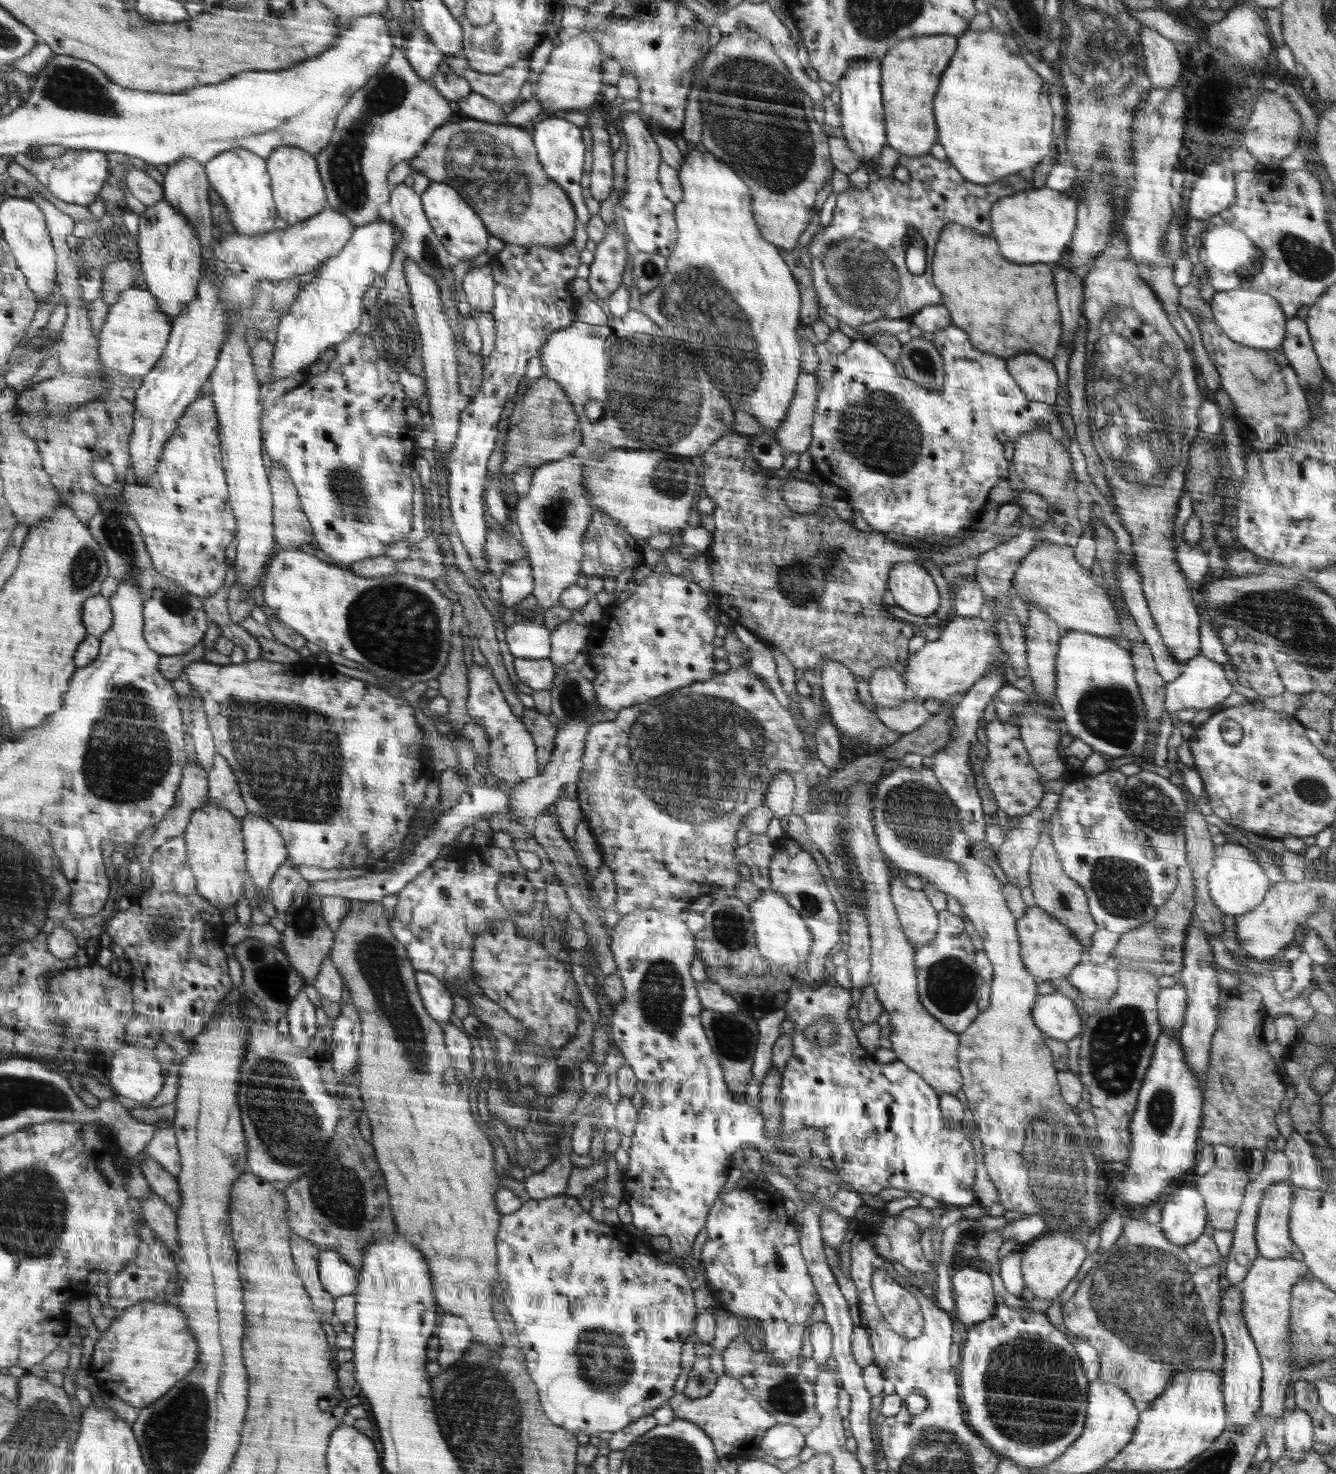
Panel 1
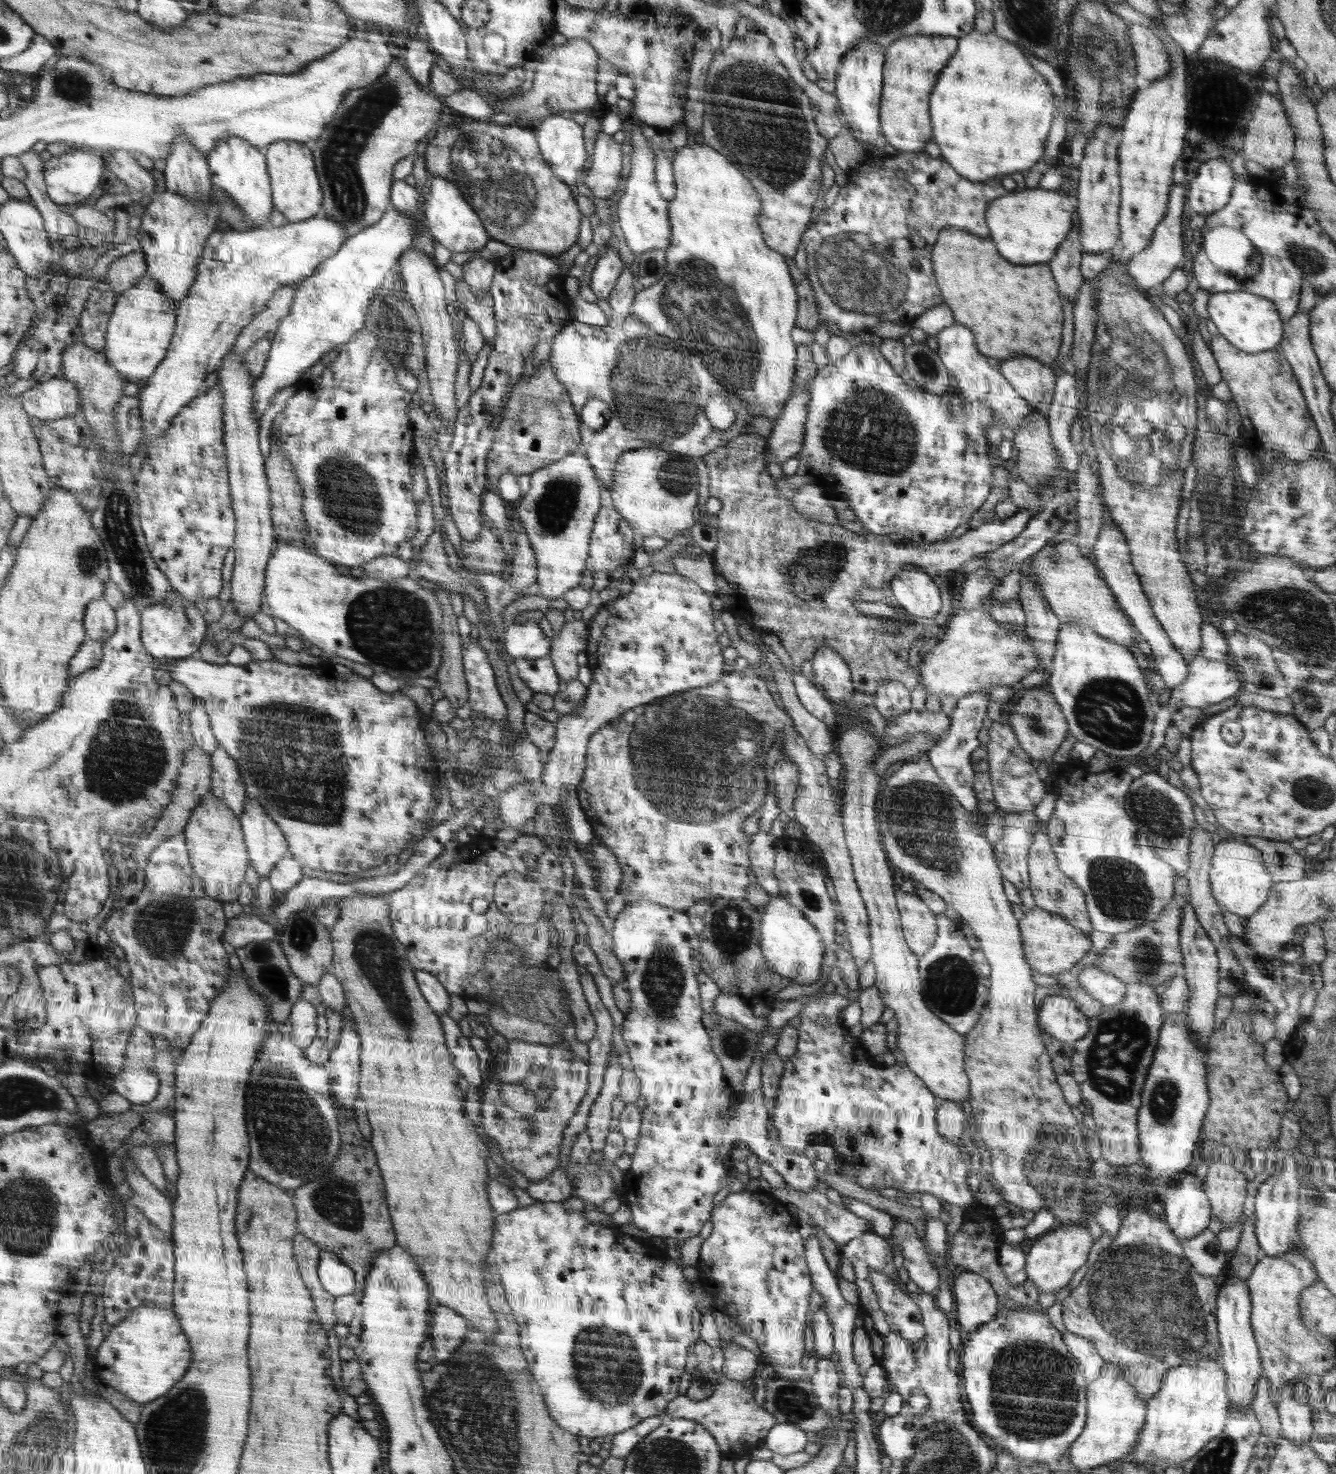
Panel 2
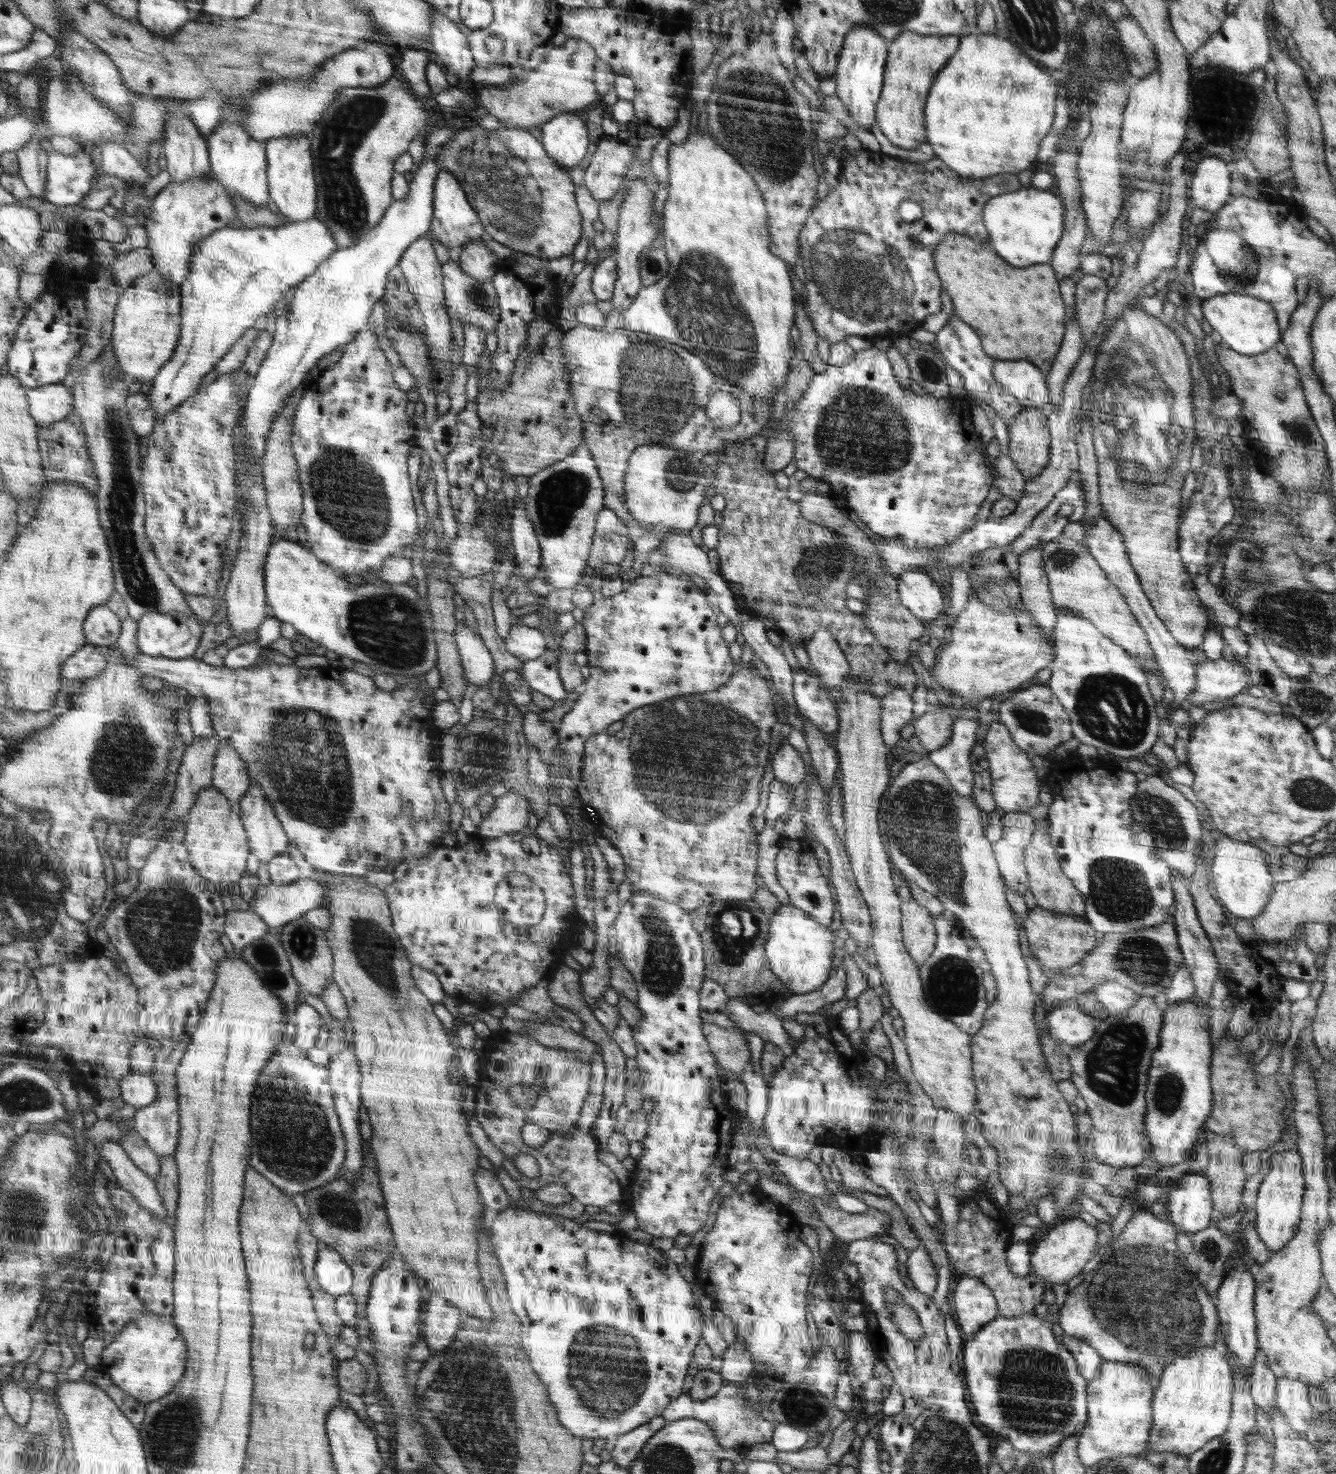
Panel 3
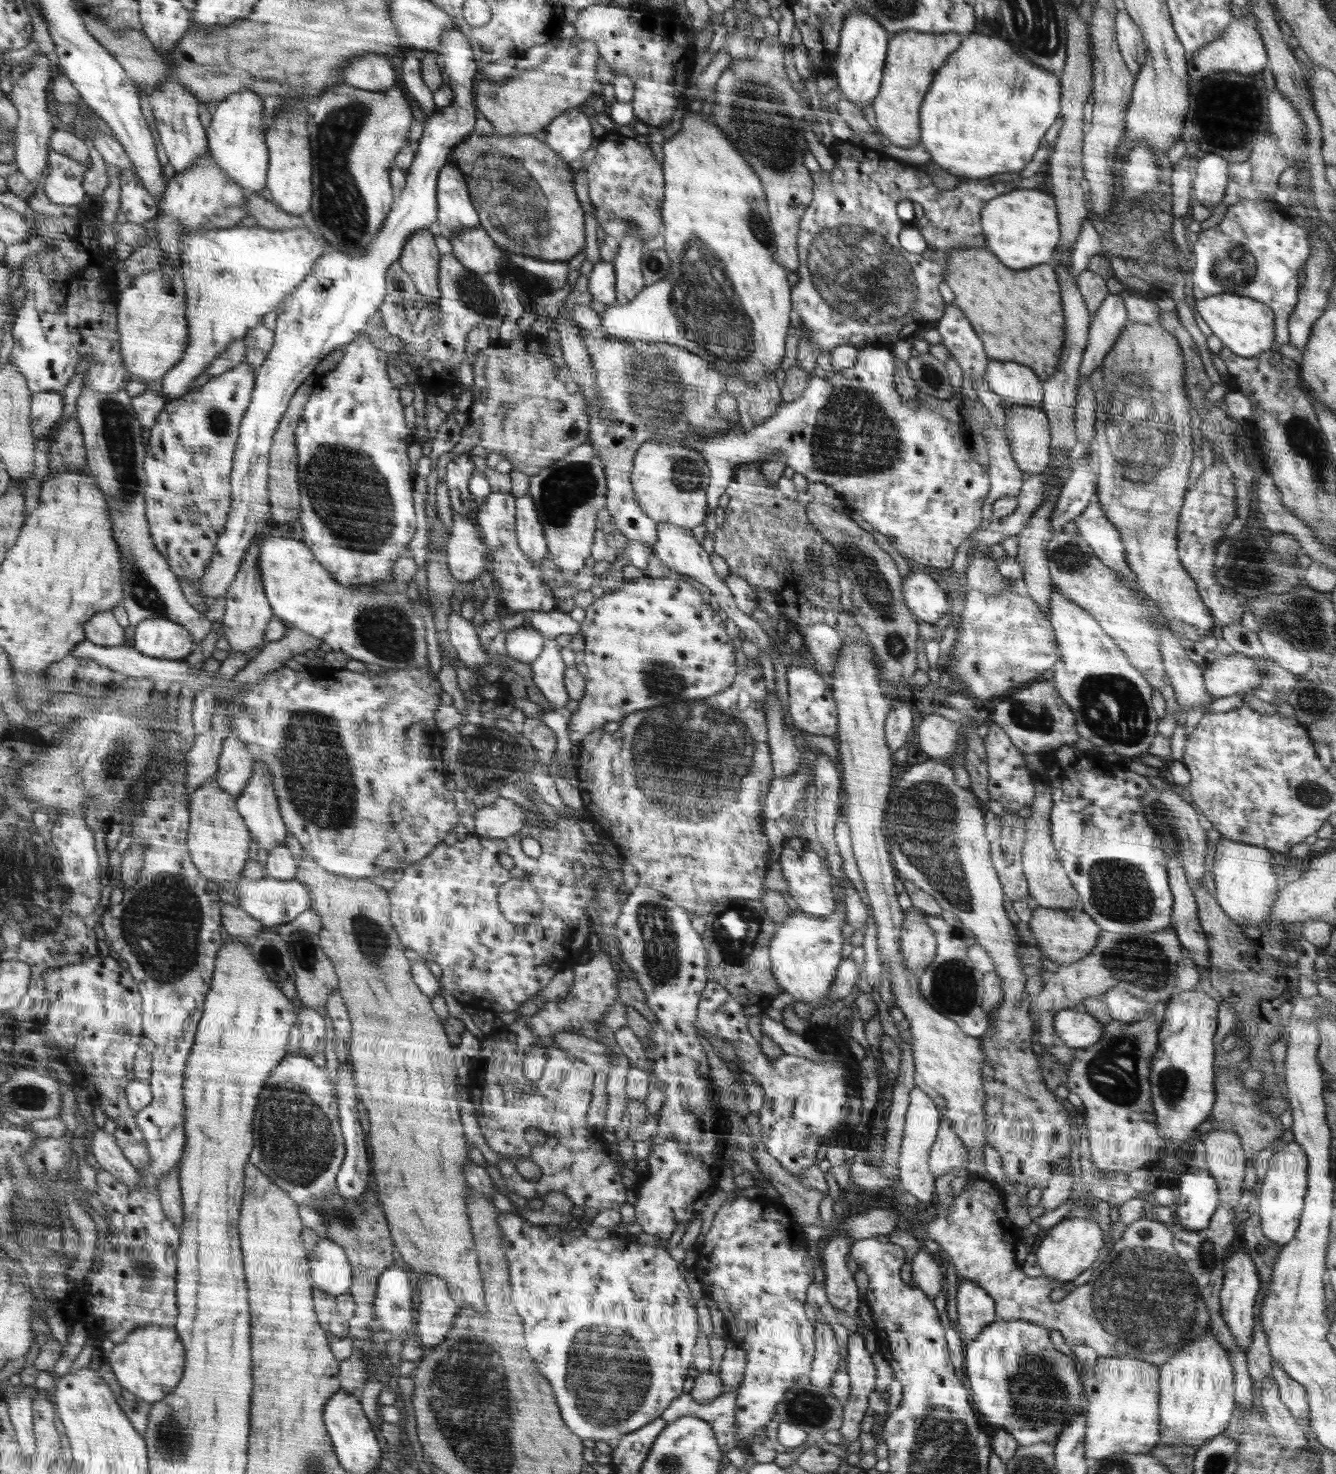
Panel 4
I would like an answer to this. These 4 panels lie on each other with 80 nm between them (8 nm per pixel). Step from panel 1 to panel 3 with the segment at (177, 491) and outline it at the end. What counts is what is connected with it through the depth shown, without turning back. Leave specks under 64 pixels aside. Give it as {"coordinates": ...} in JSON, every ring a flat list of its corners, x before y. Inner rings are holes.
{"coordinates":[[242,366,234,372,219,375,211,384,201,386,194,395,170,410,158,420,154,430,148,435,146,456,141,462,141,489,145,498,145,533,151,542,154,556,184,593,214,597,221,580,220,564,226,551,225,540,231,534,234,510,234,476,236,454,233,444,233,431,236,417,241,410,237,390,249,393,251,377]]}

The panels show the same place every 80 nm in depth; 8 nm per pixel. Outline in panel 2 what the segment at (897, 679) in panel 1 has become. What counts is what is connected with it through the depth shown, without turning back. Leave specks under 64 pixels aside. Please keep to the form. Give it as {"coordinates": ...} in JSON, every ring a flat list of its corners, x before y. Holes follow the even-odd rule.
{"coordinates":[[885,680,873,695,876,710,884,720,897,718,911,709,910,693,901,682]]}

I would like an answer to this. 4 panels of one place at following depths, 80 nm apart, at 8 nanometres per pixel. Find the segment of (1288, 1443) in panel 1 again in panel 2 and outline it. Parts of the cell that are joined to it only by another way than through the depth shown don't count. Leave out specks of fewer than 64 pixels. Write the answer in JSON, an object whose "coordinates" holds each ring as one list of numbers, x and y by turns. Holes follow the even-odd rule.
{"coordinates":[[1282,1388,1276,1408,1281,1422,1283,1436,1295,1443,1308,1443,1313,1433,1312,1410,1306,1403,1294,1398,1294,1389]]}

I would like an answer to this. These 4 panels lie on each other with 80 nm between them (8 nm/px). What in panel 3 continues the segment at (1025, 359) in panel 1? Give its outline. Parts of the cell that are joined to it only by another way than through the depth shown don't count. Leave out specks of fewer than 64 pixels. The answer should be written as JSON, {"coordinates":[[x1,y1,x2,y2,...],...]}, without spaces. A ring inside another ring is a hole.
{"coordinates":[[996,360,994,377,1023,407,1041,408,1051,402,1046,374,1038,365,1024,360]]}

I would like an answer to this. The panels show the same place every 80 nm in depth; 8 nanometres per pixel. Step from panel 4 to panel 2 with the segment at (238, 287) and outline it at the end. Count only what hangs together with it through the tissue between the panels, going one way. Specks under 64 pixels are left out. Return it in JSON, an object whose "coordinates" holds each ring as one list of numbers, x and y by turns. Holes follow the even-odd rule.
{"coordinates":[[312,218,280,227,245,231,229,229,211,234,203,248,191,294,177,306,178,319,167,359,159,363,155,374,146,380,146,386,138,394,142,405,144,444,148,446,150,439,161,438,161,434,172,426,172,418,176,418,176,414,180,414,180,410,200,394,206,376,220,368,243,328,267,308,277,291,286,285,298,284,302,278,312,277,327,259,336,254,347,238,346,227,342,224,338,220]]}

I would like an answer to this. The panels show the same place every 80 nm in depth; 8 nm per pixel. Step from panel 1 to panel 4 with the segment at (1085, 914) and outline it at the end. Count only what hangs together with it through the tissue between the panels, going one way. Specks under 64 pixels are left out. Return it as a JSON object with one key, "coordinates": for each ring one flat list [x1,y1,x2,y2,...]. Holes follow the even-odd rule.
{"coordinates":[[1036,784,1036,800,1032,804,1032,813,1028,820,1028,848,1024,851,1023,872,1028,872,1028,884,1032,884,1032,898,1038,907,1048,909,1072,910,1082,905,1077,890,1073,887,1067,872,1062,866,1058,850,1051,837,1051,809,1054,807,1052,800,1053,791,1046,784]]}

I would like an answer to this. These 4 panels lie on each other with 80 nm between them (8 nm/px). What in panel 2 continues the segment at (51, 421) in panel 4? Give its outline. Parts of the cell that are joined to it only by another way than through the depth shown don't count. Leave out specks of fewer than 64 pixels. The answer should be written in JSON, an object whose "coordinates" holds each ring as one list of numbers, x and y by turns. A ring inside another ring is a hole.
{"coordinates":[[54,377,21,395,28,414,42,421,64,419,78,415,81,410,82,393,75,382]]}

